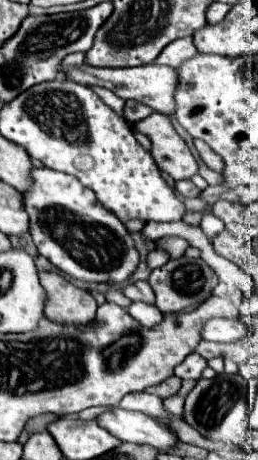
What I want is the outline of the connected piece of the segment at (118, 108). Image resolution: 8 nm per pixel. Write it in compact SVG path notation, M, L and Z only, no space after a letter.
M92 87L92 89L94 89L94 93L96 93L96 95L100 95L100 99L102 99L110 109L114 109L118 115L122 115L124 101L122 101L118 95L108 93L108 89L102 89L102 87Z

